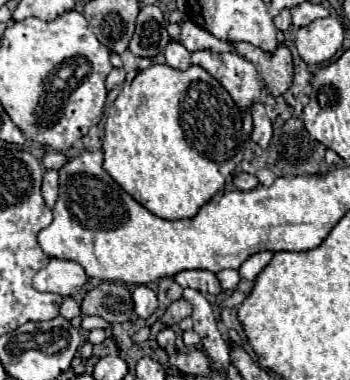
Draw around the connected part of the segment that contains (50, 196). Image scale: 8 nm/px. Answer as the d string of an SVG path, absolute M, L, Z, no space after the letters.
M47 170L45 176L43 176L43 198L45 198L45 204L51 208L57 200L57 194L59 194L59 170Z

